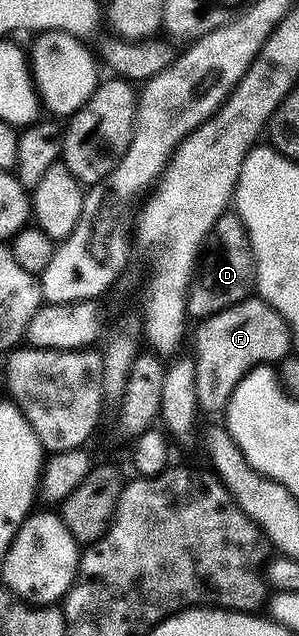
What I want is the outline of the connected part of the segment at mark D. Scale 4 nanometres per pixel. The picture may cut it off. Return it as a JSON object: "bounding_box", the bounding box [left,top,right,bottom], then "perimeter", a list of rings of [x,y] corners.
{"bounding_box":[187,211,255,319],"perimeter":[[[227,211],[217,220],[199,261],[199,272],[189,286],[187,313],[190,318],[204,319],[244,301],[255,289],[255,266],[249,232],[236,211]]]}

